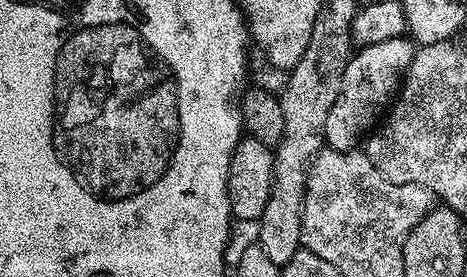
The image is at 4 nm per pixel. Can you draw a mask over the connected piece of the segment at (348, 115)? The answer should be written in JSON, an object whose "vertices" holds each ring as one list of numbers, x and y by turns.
{"vertices":[[402,37,365,46,353,53,344,70,344,83,338,100,334,108,330,108,330,116,326,120,324,141,331,149,355,150,361,145,362,139,373,129,374,123,385,113,399,91,416,51,417,47,407,37]]}

